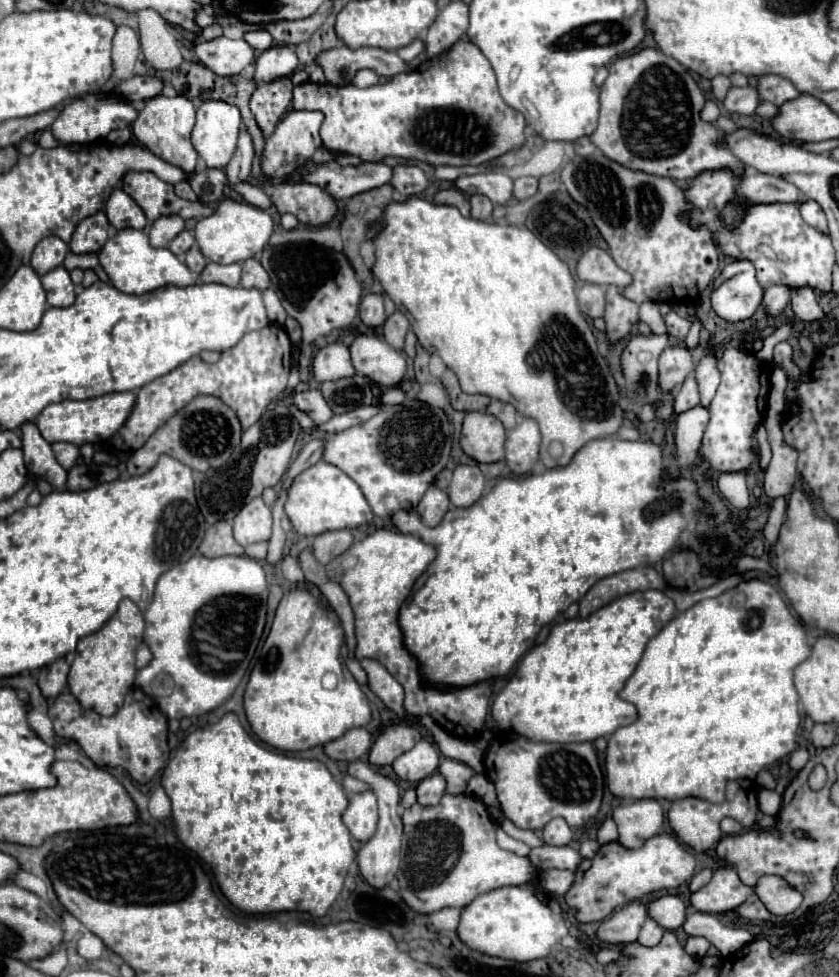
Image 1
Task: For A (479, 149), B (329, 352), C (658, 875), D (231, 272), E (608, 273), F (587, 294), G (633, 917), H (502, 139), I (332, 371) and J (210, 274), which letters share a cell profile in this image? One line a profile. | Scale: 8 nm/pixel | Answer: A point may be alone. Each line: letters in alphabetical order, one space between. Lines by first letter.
A H
B I
C
D J
E
F
G

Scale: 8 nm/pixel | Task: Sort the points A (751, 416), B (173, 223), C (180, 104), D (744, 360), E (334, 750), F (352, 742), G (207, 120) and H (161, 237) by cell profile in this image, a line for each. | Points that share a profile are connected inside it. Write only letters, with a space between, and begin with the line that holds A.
A D
B H
C
E F
G

